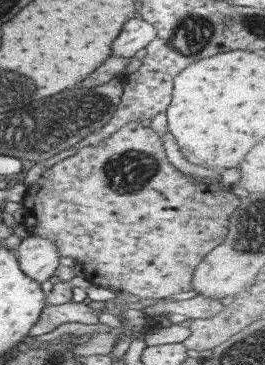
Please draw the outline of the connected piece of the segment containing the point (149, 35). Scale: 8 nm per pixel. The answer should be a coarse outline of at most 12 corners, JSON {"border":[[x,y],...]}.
{"border":[[141,18],[123,24],[111,44],[115,56],[133,56],[155,39]]}

